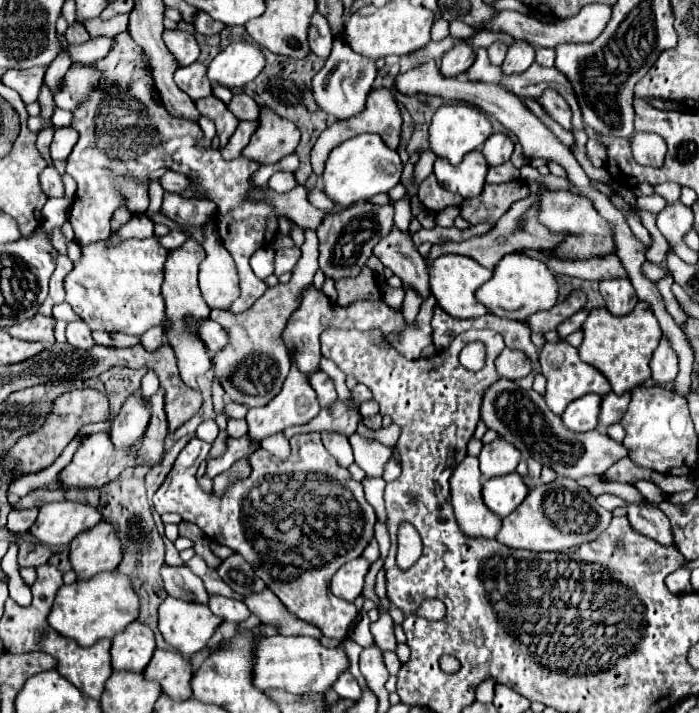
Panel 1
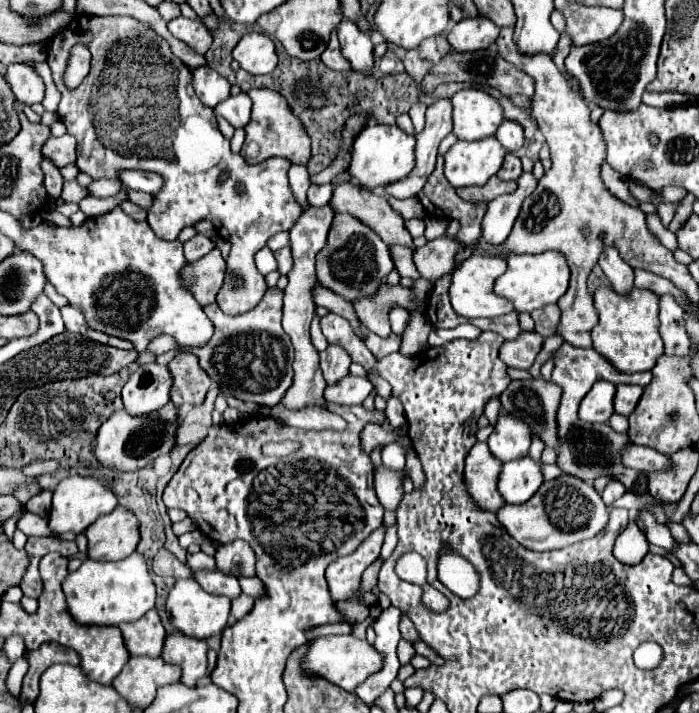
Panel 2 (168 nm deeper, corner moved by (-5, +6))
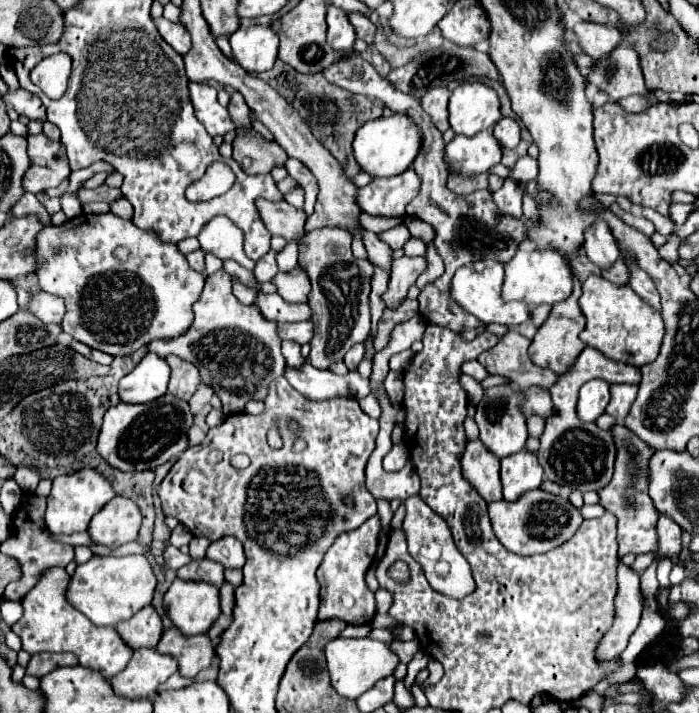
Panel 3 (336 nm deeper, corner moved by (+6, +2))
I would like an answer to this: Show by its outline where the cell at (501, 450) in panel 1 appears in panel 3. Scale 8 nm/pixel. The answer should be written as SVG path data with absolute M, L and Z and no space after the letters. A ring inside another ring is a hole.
M495 386L495 388L489 388L485 398L477 404L475 422L477 422L479 432L481 432L481 442L497 458L505 458L505 456L515 454L515 452L525 448L527 426L525 426L525 418L521 418L521 412L517 410L519 400L521 400L521 394L517 394L517 388L513 388L513 386Z

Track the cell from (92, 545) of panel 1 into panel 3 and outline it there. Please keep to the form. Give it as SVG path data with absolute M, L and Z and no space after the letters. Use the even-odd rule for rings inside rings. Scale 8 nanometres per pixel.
M115 496L101 514L93 518L89 524L89 536L93 544L103 544L109 548L119 548L137 538L141 526L141 514L137 504L129 502L129 498Z

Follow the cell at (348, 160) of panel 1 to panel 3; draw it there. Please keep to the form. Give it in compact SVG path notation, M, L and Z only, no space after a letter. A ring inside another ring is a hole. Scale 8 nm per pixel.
M393 114L389 118L381 116L377 120L371 120L357 130L357 136L353 140L353 156L361 170L367 172L369 176L387 178L405 172L411 166L413 158L417 156L419 146L421 134L417 126L413 126L413 122L409 122L409 118L405 118L403 114Z

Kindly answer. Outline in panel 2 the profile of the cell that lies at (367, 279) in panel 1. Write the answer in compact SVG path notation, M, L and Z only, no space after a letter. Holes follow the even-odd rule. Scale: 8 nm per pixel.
M382 284L380 290L372 296L372 298L362 298L356 300L354 310L360 318L360 322L374 334L386 338L392 334L390 330L390 322L388 322L388 314L394 306L400 306L408 312L420 310L420 302L416 300L412 288L404 288L404 286L388 286Z

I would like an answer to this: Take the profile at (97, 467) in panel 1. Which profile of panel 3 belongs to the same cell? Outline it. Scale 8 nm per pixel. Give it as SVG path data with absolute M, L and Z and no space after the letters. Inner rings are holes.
M161 396L149 404L123 404L111 406L105 412L103 426L97 440L99 456L113 468L121 472L141 472L155 470L173 456L181 454L187 448L187 428L193 424L193 414L187 402L177 400L175 396Z

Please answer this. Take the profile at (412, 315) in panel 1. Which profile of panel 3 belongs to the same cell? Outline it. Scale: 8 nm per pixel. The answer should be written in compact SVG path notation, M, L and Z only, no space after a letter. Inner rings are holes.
M363 232L363 242L369 254L369 260L379 266L381 270L391 270L391 262L393 262L393 250L389 244L385 244L377 234L373 232Z

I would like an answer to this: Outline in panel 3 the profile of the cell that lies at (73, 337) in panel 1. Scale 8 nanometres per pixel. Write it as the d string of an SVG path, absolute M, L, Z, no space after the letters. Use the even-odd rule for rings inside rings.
M45 292L35 294L33 300L29 302L29 308L37 318L41 318L41 322L47 322L47 324L61 324L65 316L65 304L61 302L61 298Z

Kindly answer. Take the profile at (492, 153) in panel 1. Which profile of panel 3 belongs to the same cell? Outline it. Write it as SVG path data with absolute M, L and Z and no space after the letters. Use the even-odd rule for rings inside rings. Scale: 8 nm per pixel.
M501 118L495 124L493 134L503 148L515 148L519 144L519 124L513 118Z

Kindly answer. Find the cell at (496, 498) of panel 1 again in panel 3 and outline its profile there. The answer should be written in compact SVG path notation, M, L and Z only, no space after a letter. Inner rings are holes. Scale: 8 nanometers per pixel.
M521 450L501 460L501 486L507 502L515 502L523 492L539 488L541 480L543 470L537 456L529 450Z

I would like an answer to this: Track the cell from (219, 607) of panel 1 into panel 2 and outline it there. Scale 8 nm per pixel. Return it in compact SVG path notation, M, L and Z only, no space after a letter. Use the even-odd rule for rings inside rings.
M220 570L194 572L194 580L210 594L224 594L228 598L236 598L242 592L238 580L232 578L232 574L224 574Z

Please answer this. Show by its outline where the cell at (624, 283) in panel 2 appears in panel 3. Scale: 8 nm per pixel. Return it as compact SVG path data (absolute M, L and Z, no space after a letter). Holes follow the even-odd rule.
M595 222L593 226L589 226L583 248L587 252L587 258L601 270L611 268L615 264L615 260L621 256L619 248L617 248L617 240L613 238L613 234L605 222Z

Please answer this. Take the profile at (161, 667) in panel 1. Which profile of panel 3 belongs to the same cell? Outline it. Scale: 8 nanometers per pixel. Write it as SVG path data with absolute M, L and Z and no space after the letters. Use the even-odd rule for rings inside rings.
M169 628L163 632L157 650L161 654L169 654L179 662L179 674L183 678L195 678L199 670L209 668L215 650L207 634L199 634L193 638L185 638L177 628Z

